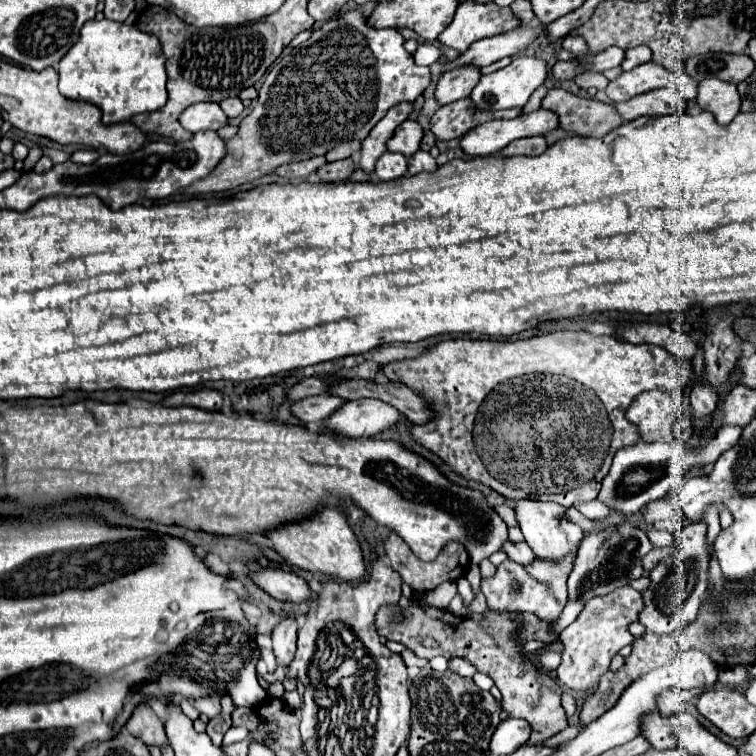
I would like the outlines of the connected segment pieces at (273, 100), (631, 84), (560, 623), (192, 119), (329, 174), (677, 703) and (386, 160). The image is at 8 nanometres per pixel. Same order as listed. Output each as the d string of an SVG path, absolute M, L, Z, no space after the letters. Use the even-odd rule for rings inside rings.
M358 9L346 11L318 27L296 55L286 49L272 63L252 113L242 119L238 133L226 141L224 159L208 177L188 185L180 193L196 195L234 189L284 163L326 155L334 145L344 141L362 141L388 109L404 101L414 103L428 83L430 71L414 63L412 55L404 49L404 37L398 29L374 29ZM318 61L332 63L332 71L316 77L312 65ZM350 73L352 81L348 79ZM328 79L334 79L338 93L342 91L344 95L334 97L336 93L326 85Z
M650 63L638 65L632 71L624 71L620 73L614 81L608 83L606 87L606 95L614 101L614 103L622 103L628 101L634 95L646 93L650 89L658 89L658 87L666 87L668 83L668 73L666 69Z
M570 601L570 603L564 607L564 611L562 611L562 619L556 621L556 633L560 633L560 631L564 629L564 625L572 623L572 621L578 617L578 613L582 611L582 607L584 607L582 601Z
M192 103L182 111L178 121L186 131L196 133L206 129L218 131L228 123L228 117L224 115L218 103Z
M342 159L342 161L322 165L316 173L320 175L320 179L324 183L338 183L338 181L346 181L354 169L356 169L356 165L352 159Z
M668 689L664 693L658 695L658 709L662 715L672 715L672 713L678 713L684 709L684 705L688 701L692 701L698 693L702 693L700 689L690 689L690 691L684 691L684 689Z
M386 151L378 161L376 161L376 175L380 181L392 181L398 179L406 173L408 159L402 153L390 153Z

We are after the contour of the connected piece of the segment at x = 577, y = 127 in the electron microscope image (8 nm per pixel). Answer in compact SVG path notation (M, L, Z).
M562 89L548 91L542 107L558 113L558 127L582 137L604 137L624 123L614 105L582 99Z

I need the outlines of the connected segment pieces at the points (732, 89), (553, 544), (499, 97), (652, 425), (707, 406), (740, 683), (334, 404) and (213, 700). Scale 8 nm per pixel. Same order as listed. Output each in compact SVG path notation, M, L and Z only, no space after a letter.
M718 79L702 81L696 101L700 109L710 111L720 125L728 125L740 111L740 97L736 85Z
M524 499L524 501L514 501L514 513L516 513L518 527L522 529L524 539L530 545L530 549L536 553L536 557L542 557L542 559L564 557L566 553L576 551L584 537L584 531L578 525L566 521L564 507L560 507L560 505Z
M516 57L508 67L480 77L478 85L472 89L472 101L476 109L482 111L496 111L496 109L512 109L512 107L524 107L530 99L532 91L540 87L548 77L548 65L546 61L538 57Z
M664 389L638 395L626 413L628 421L636 425L644 443L674 441L674 425L682 415L682 393Z
M696 383L690 389L690 403L694 409L694 419L712 415L712 411L716 409L716 403L718 403L718 393L710 385Z
M734 667L734 669L722 669L718 675L718 681L726 687L744 687L744 683L748 681L748 673L746 667Z
M314 395L314 397L306 397L302 401L292 403L290 413L304 423L312 423L314 427L314 425L320 425L320 421L324 421L330 415L330 411L338 409L340 405L344 405L344 401L338 401L338 397Z
M216 695L202 697L202 699L194 699L194 701L192 701L192 705L194 705L200 713L208 715L210 719L212 719L212 717L216 717L216 715L220 713L220 703L218 703L218 697L216 697Z

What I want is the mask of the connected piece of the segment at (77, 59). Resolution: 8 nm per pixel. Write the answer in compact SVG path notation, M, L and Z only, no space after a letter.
M102 19L86 21L78 43L60 61L60 93L74 101L90 101L100 107L106 125L150 113L166 103L166 57L158 37L134 25Z

